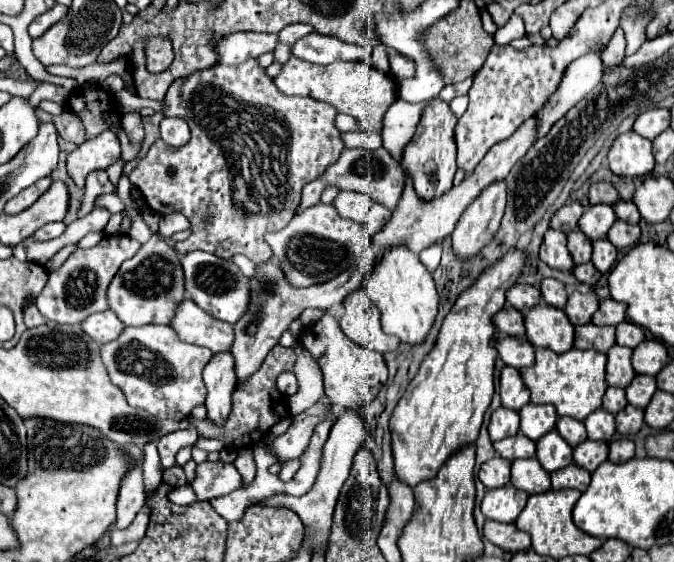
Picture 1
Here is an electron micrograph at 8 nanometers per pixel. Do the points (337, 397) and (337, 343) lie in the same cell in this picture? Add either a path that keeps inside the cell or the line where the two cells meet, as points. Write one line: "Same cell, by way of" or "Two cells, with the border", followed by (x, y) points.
Same cell, by way of (339, 362)

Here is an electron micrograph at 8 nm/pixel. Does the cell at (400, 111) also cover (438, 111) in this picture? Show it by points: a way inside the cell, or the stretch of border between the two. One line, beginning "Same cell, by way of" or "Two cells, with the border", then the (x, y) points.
Two cells, with the border (403, 168), (401, 160), (405, 148), (412, 140), (424, 111), (431, 104), (431, 100)

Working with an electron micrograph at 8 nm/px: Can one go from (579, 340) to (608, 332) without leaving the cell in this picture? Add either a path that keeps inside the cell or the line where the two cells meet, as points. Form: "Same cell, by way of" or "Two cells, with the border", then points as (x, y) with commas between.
Same cell, by way of (579, 339)

